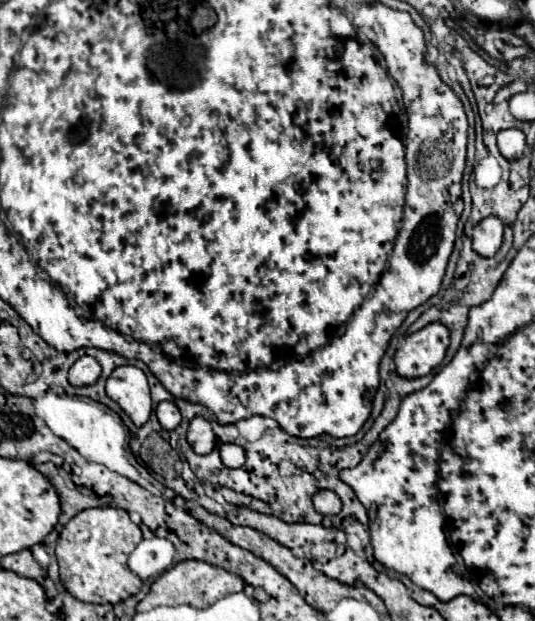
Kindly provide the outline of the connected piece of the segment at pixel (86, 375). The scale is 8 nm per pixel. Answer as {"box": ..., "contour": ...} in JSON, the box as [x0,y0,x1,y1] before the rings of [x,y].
{"box":[69,356,101,386],"contour":[[[81,356],[71,368],[69,368],[69,384],[73,386],[91,386],[101,376],[101,366],[91,356]]]}

